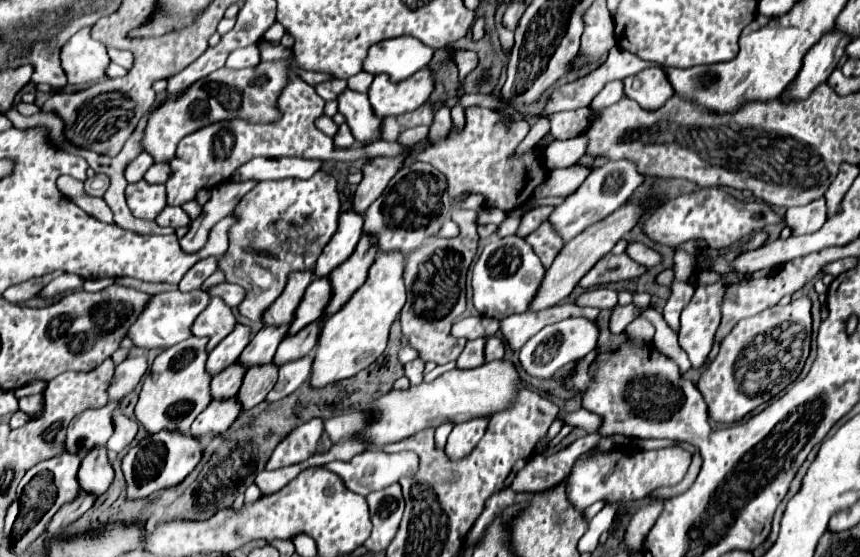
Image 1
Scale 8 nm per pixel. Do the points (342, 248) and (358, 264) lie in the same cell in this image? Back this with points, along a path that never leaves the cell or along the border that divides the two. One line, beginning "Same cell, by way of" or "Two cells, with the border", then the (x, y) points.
Two cells, with the border (328, 279), (330, 274), (336, 268), (339, 268), (339, 265), (342, 265), (351, 258), (362, 236)

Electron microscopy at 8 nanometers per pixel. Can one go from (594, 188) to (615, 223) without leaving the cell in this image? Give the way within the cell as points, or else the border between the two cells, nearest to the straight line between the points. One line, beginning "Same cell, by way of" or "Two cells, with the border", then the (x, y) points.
Two cells, with the border (564, 242), (578, 237), (591, 225), (602, 221), (611, 213), (617, 211), (617, 209), (620, 209), (624, 204), (629, 203)

